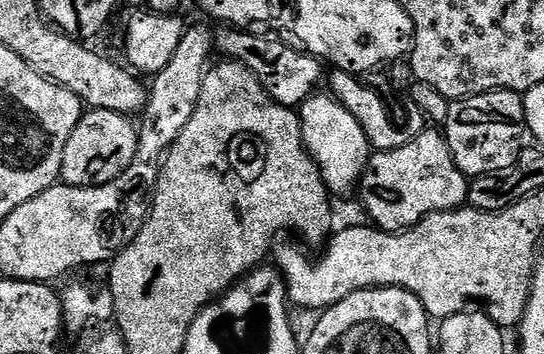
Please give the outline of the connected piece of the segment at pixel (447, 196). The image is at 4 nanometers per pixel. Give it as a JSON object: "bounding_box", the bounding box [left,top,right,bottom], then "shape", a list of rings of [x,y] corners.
{"bounding_box":[360,131,470,234],"shape":[[[441,131],[421,132],[412,142],[391,152],[375,151],[360,181],[362,204],[373,223],[384,232],[401,234],[428,214],[455,212],[470,198],[470,180],[456,166]]]}

